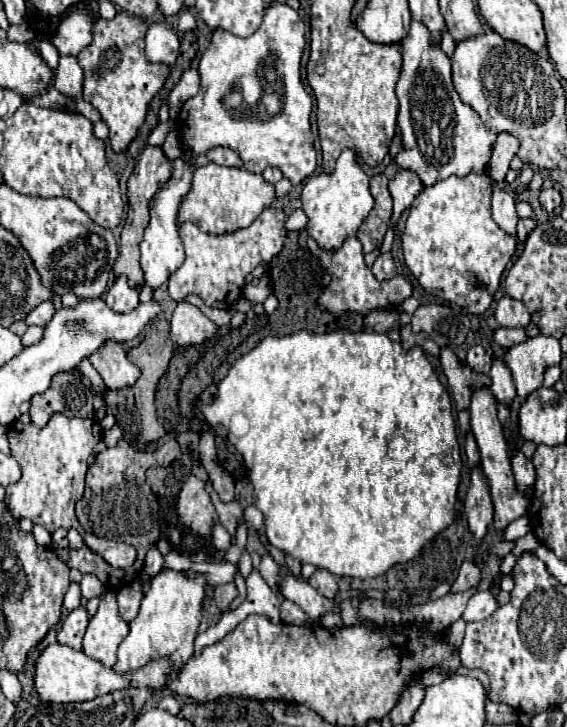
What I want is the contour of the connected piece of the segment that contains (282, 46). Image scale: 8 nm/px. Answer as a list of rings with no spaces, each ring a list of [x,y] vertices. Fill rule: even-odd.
[[[275,1],[265,9],[263,21],[251,37],[235,37],[225,29],[215,29],[209,47],[205,49],[197,67],[201,77],[199,93],[189,101],[185,101],[179,113],[177,129],[181,133],[183,145],[199,155],[217,145],[229,147],[235,153],[239,153],[247,171],[263,173],[265,167],[279,167],[293,185],[307,179],[317,167],[317,153],[313,147],[313,133],[309,125],[313,103],[301,83],[303,49],[305,49],[305,27],[299,13]],[[231,91],[239,91],[243,95],[241,109],[227,107],[225,97]]]

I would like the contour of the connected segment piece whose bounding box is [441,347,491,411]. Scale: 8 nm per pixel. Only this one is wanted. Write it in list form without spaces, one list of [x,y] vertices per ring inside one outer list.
[[[449,347],[441,349],[441,365],[443,365],[443,371],[445,371],[447,379],[449,379],[449,387],[451,387],[451,395],[455,399],[457,411],[463,411],[463,409],[469,407],[471,387],[479,387],[479,385],[489,385],[491,383],[491,379],[487,375],[475,373],[467,365],[459,363],[457,355]]]

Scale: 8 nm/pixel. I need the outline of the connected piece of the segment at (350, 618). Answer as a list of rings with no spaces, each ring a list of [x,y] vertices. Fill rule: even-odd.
[[[348,598],[343,600],[341,604],[340,614],[343,620],[343,626],[357,625],[359,623],[357,620],[357,612],[350,603],[351,599]]]

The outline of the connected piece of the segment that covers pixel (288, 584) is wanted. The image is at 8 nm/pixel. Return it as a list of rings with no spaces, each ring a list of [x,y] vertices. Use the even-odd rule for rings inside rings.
[[[285,575],[281,579],[279,593],[281,593],[281,597],[285,597],[285,599],[293,601],[295,605],[299,605],[309,615],[309,619],[313,619],[313,621],[317,621],[323,613],[327,613],[335,607],[339,609],[339,603],[319,595],[305,579],[295,579],[291,575]]]

